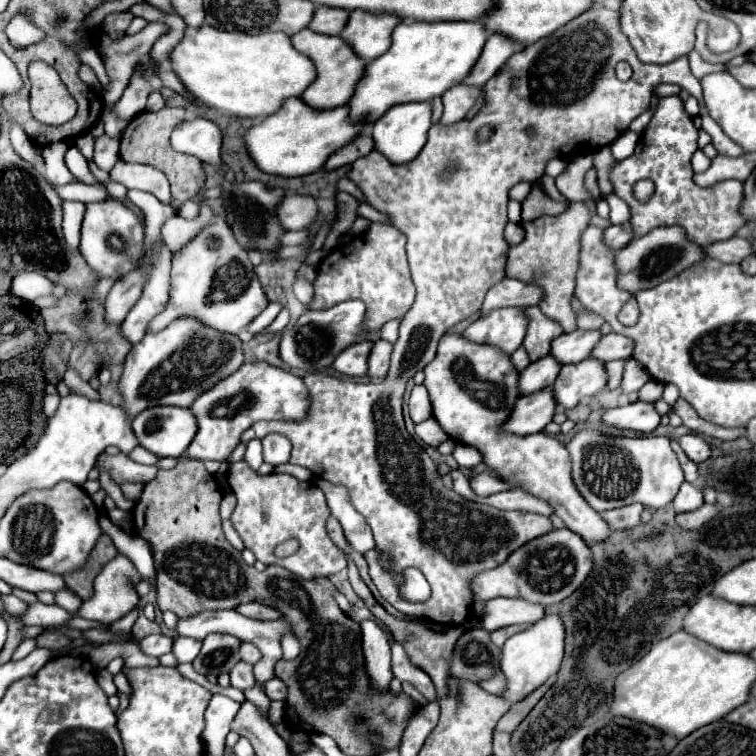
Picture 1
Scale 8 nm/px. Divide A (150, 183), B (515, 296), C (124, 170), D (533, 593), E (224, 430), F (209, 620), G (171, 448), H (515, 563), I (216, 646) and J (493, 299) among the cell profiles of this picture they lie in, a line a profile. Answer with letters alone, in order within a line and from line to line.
A C
B J
D H
E
F
G
I

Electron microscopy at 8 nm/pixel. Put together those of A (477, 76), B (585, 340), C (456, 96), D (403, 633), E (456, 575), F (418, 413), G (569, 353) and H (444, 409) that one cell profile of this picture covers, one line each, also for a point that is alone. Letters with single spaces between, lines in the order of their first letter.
A
B G
C
D
E
F
H

